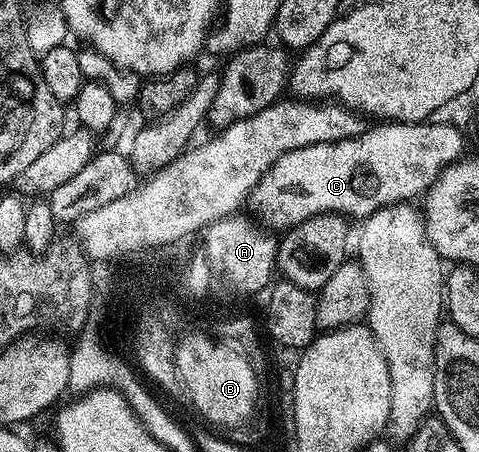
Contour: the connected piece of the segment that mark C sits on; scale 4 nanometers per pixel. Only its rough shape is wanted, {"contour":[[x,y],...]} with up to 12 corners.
{"contour":[[385,123],[287,153],[255,188],[285,231],[422,198],[458,127]]}

